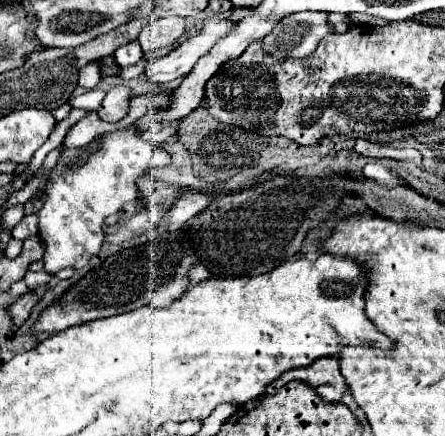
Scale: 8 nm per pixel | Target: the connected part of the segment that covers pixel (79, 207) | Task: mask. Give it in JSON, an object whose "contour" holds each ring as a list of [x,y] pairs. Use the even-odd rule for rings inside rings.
{"contour":[[[134,128],[104,134],[100,138],[100,150],[96,150],[86,164],[78,168],[70,168],[68,164],[74,156],[82,154],[84,148],[66,150],[58,160],[60,172],[48,182],[48,200],[38,212],[40,238],[46,246],[42,260],[48,274],[56,274],[62,268],[74,266],[80,258],[96,256],[104,244],[104,220],[110,214],[120,212],[128,202],[138,200],[136,180],[140,174],[148,172],[152,164],[160,168],[170,162],[170,154],[142,140]]]}

